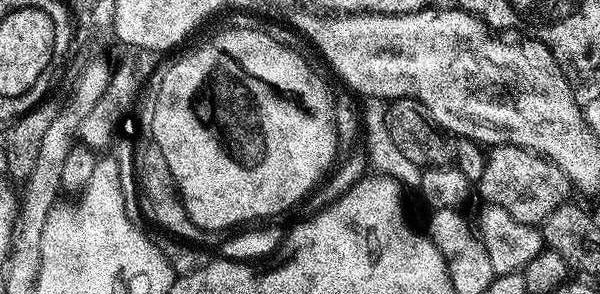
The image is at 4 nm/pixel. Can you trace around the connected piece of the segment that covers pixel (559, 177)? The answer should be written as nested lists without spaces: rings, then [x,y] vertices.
[[[499,144],[487,153],[487,164],[482,178],[476,182],[485,203],[502,206],[518,222],[541,225],[560,204],[567,201],[572,187],[568,176],[556,163],[531,149]]]

